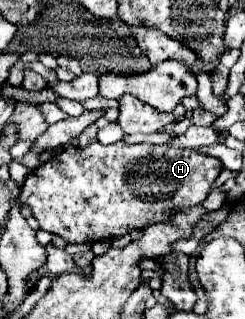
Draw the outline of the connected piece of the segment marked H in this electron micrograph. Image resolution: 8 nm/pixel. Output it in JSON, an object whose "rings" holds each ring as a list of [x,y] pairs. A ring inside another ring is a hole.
{"rings":[[[93,140],[85,148],[69,146],[27,176],[19,200],[23,206],[31,208],[31,214],[37,218],[41,230],[61,236],[67,244],[93,244],[123,236],[131,230],[143,230],[147,224],[171,220],[175,212],[201,204],[207,198],[211,184],[223,170],[219,158],[191,148],[141,144],[135,152],[137,156],[133,156],[133,166],[123,168],[123,142],[103,146],[99,140]]]}

